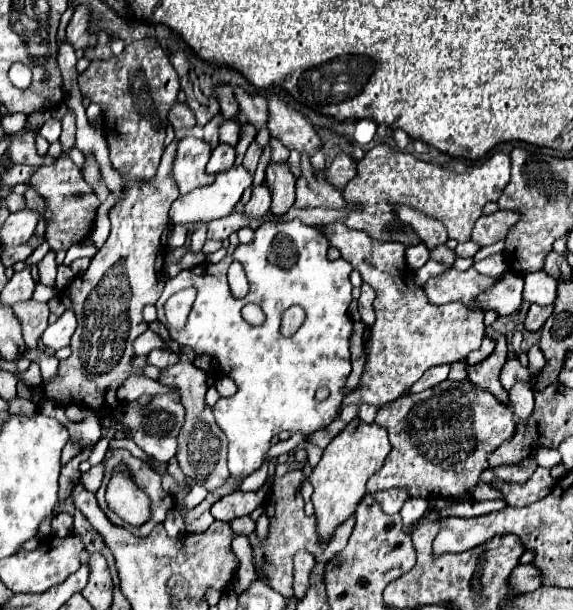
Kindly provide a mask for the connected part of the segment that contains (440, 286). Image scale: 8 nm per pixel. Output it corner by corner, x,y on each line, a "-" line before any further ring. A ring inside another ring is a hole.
473,267
467,271
445,271
437,277
431,277
425,283
425,293
431,303
443,305
451,301
459,301
471,311
481,309
477,303
477,297
487,291
487,287
493,287
499,277
487,277
477,273

